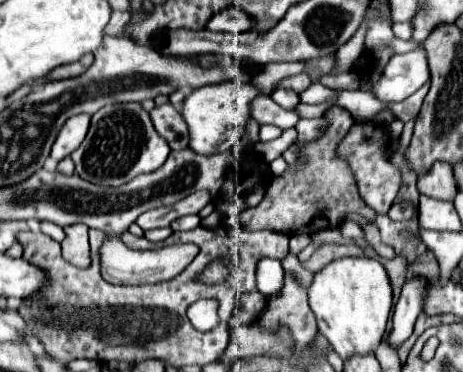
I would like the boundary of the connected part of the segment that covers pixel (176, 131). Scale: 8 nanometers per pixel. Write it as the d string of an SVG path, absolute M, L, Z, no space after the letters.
M171 102L155 106L149 114L151 114L155 130L167 140L171 150L179 150L189 144L187 124L183 124L183 116L175 110Z

